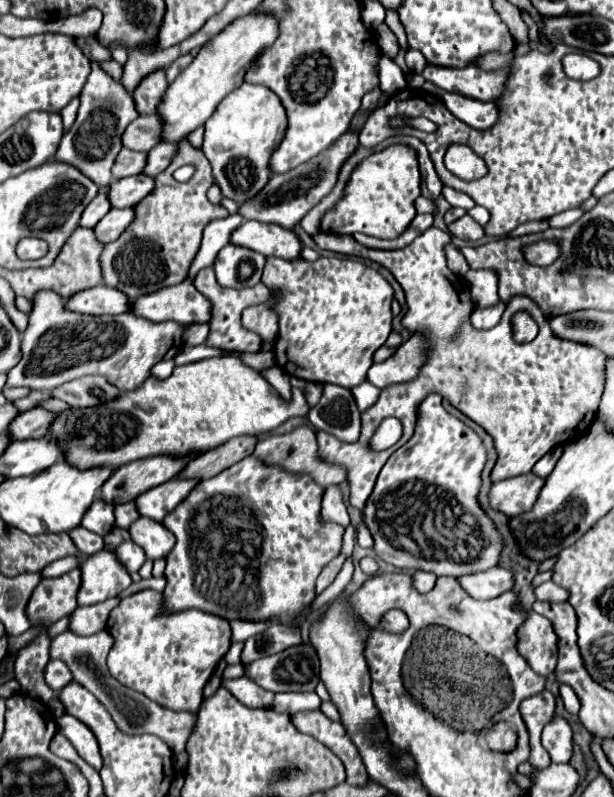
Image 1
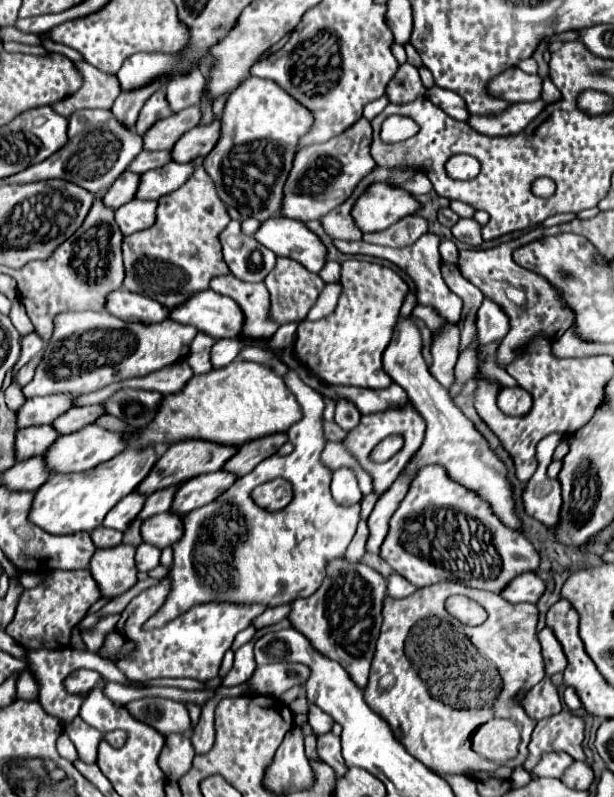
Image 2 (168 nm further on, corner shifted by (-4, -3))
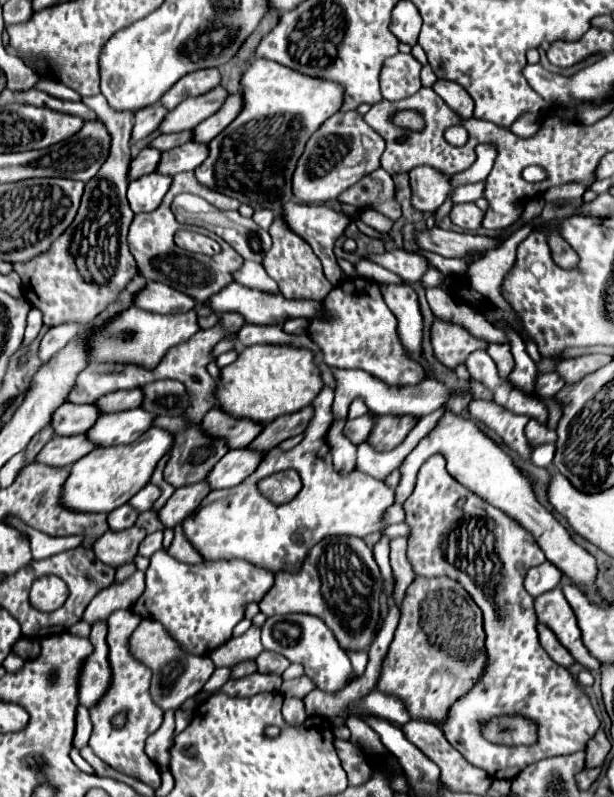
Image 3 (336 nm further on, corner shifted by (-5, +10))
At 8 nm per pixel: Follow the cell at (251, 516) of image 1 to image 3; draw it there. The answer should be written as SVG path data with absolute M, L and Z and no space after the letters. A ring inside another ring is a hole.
M325 386L319 396L313 400L315 416L305 430L305 438L299 446L283 452L273 448L265 454L261 466L245 478L239 486L213 490L207 500L197 508L189 518L183 520L183 532L187 540L199 550L205 560L221 560L221 558L245 558L255 566L267 568L271 572L279 572L281 568L299 570L301 560L307 556L309 548L321 542L327 536L367 536L371 532L383 532L387 526L383 516L389 506L395 502L395 490L389 488L383 480L371 478L353 470L353 474L339 476L333 468L329 446L325 442L329 424L333 420L331 414L333 390ZM281 470L297 470L303 482L301 492L289 504L275 506L269 502L257 488L257 482L281 472ZM343 502L343 522L339 522L339 508Z

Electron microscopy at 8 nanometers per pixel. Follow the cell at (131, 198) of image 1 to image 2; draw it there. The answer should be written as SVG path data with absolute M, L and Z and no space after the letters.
M166 163L160 169L152 169L140 177L140 187L136 191L136 199L144 201L156 201L172 191L176 191L180 185L186 183L186 179L192 175L194 165L192 163Z

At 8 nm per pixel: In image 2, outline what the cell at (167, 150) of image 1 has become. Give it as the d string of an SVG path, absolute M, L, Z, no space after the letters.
M214 121L206 127L190 129L172 147L172 161L190 163L192 159L196 159L200 155L202 157L208 155L218 141L218 133L220 133L220 121Z

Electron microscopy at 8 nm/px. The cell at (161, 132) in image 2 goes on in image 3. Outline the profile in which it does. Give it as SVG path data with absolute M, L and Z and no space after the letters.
M217 86L207 94L201 94L197 98L187 98L173 112L167 114L167 118L161 122L159 130L167 134L167 132L195 128L199 122L203 122L205 118L215 114L223 106L227 96L229 96L229 92L223 86Z

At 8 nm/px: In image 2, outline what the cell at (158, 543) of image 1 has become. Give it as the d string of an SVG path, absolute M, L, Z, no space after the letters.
M170 511L154 515L142 523L142 539L154 547L172 547L182 537L182 519Z

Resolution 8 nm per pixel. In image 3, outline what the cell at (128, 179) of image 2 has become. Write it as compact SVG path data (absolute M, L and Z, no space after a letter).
M151 146L143 148L143 150L139 152L139 156L137 156L137 158L131 162L131 166L129 166L129 178L135 180L135 178L141 178L143 174L155 172L159 160L161 160L161 152L159 152L159 150L153 150Z

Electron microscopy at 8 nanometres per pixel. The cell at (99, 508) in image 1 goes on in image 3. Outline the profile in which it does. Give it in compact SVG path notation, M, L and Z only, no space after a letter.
M147 484L139 494L135 494L135 496L129 500L129 504L131 504L135 510L145 512L145 510L149 510L149 508L153 506L153 502L155 502L159 496L161 496L159 486L155 486L155 484Z

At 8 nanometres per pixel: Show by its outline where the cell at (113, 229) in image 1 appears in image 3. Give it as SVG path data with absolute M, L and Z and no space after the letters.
M159 172L145 174L137 180L131 180L129 190L127 190L127 200L131 204L131 210L135 214L155 210L161 204L163 196L167 194L171 180L173 180L171 176L165 176Z

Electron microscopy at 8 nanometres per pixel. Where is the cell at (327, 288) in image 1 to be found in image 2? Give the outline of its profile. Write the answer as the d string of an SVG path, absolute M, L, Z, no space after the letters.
M350 259L342 263L340 271L340 285L342 293L338 297L338 305L334 315L328 315L320 321L300 321L296 329L296 343L294 355L296 359L318 379L330 385L354 385L354 387L368 387L368 389L384 389L392 383L392 379L382 369L382 353L388 347L404 297L408 295L408 285L402 281L398 273L388 267L366 263L358 259Z

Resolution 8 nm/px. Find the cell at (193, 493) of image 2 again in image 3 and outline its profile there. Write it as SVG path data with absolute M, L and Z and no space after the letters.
M251 448L229 450L211 470L211 474L207 476L207 482L211 484L211 488L237 486L239 482L243 482L249 474L257 470L263 456L265 456L263 452L257 452Z

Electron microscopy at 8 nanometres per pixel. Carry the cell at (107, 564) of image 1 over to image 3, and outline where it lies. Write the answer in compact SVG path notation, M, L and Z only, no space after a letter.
M137 526L121 530L121 532L109 530L93 544L93 550L101 562L117 568L137 556L137 548L145 536L147 532Z

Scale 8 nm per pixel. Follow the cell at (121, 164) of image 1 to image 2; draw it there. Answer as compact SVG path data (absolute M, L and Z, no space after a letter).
M140 151L140 155L136 155L136 159L130 163L128 171L136 171L136 173L146 173L150 169L156 167L164 167L164 163L170 161L170 151Z

